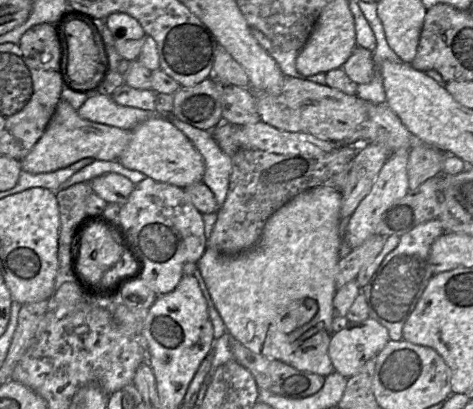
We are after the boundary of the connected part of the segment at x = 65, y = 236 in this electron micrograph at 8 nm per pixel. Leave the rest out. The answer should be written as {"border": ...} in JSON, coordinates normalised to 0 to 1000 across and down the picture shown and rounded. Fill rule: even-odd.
{"border":[[[169,445],[140,462],[114,467],[125,504],[127,560],[123,587],[123,665],[116,709],[144,685],[146,594],[159,548],[180,526],[186,479],[197,469],[190,445]]]}

